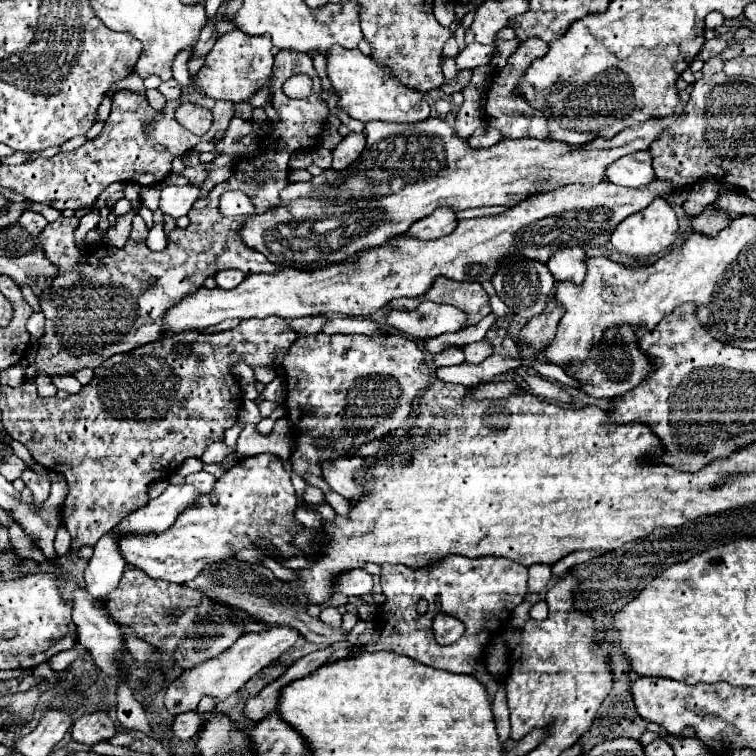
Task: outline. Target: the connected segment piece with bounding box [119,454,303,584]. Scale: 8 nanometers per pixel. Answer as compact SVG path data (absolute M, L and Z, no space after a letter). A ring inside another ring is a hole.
M269 454L239 460L217 480L211 494L203 494L203 502L187 508L167 532L121 538L119 548L125 560L135 568L145 570L151 578L183 584L205 568L235 558L239 550L255 548L257 538L269 540L281 562L301 552L291 544L303 524L295 520L297 496L281 460ZM211 494L215 494L217 504L213 504Z

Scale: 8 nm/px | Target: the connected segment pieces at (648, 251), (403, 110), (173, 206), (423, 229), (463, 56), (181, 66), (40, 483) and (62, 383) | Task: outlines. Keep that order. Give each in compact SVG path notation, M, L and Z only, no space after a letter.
M657 198L653 200L653 204L649 204L649 208L645 208L643 212L637 212L629 218L625 218L613 232L611 236L611 244L617 252L627 254L635 260L643 260L649 256L657 256L663 250L671 250L671 246L675 244L679 236L679 228L677 228L677 216L671 208L671 204L665 198Z
M333 46L327 54L327 70L331 86L339 92L339 106L347 110L351 118L361 122L381 120L387 124L413 124L429 118L429 102L425 94L417 88L401 86L389 68L377 64L371 56L365 56L359 48L345 50L341 46Z
M161 184L161 200L159 200L159 210L165 216L171 218L181 218L187 216L187 212L191 210L193 202L199 196L199 188L195 186L171 186L171 184Z
M439 208L431 216L417 220L417 224L413 224L405 236L423 238L423 240L441 238L441 236L447 236L449 232L453 232L453 228L455 228L455 212L449 208Z
M473 42L473 44L467 44L457 56L455 56L455 66L457 70L473 70L477 66L485 66L491 62L491 56L495 52L495 46L489 44L489 46L483 46L479 42Z
M193 48L183 50L183 52L175 58L175 62L173 62L173 78L179 80L179 84L181 84L185 90L191 90L191 88L189 88L191 76L189 76L189 72L187 72L187 60L189 60L191 52L193 52Z
M27 468L27 470L21 474L21 480L23 480L25 486L33 492L33 504L43 504L43 502L49 498L49 480L47 480L47 476L41 478L41 476L33 474L31 468Z
M53 376L51 380L53 380L53 384L55 384L59 390L67 390L69 394L81 390L81 384L77 382L75 376Z

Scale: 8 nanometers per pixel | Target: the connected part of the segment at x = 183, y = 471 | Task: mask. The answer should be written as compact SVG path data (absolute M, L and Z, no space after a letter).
M193 458L193 460L185 460L185 464L181 464L181 468L177 470L181 476L189 476L189 474L195 474L203 470L203 462L201 458Z

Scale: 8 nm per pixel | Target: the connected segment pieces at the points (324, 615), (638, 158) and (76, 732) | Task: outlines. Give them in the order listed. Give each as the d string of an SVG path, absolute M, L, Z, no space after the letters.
M323 608L321 610L321 616L319 616L325 624L329 624L329 626L333 626L333 628L339 628L341 626L341 612L337 610L337 608Z
M649 150L635 152L629 156L623 156L621 160L615 160L607 168L607 178L613 184L631 186L631 188L639 188L639 186L649 184L655 178L651 152Z
M95 710L91 714L81 716L71 728L71 738L75 742L87 744L87 746L107 742L115 734L117 734L115 722L109 718L109 714L105 710Z

